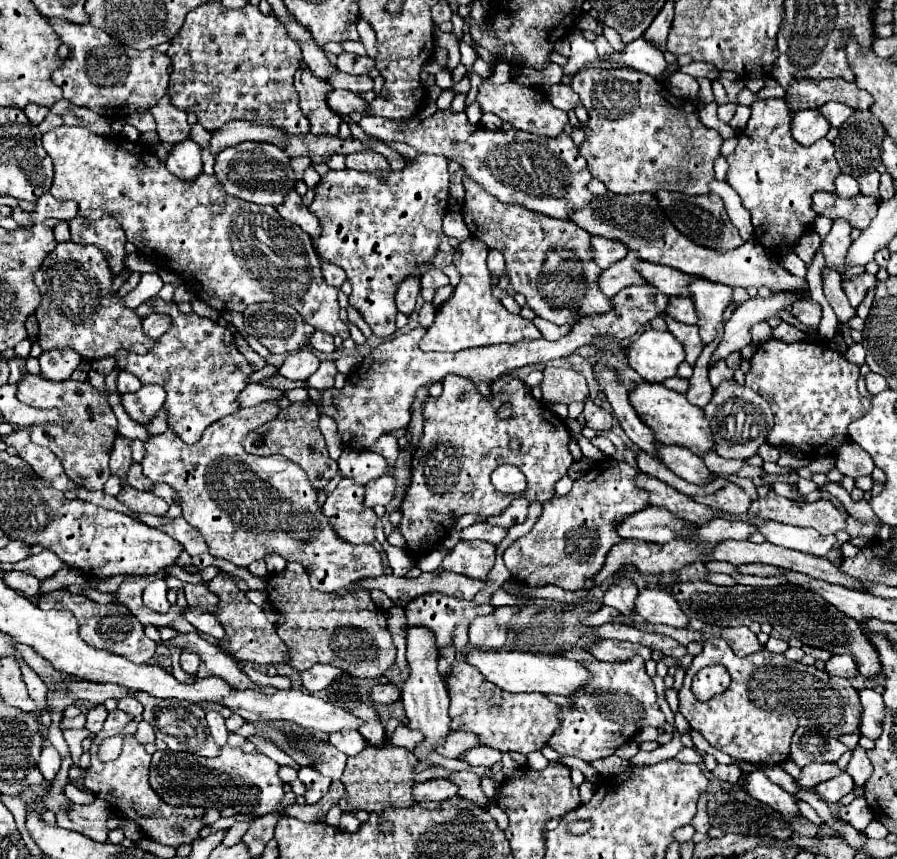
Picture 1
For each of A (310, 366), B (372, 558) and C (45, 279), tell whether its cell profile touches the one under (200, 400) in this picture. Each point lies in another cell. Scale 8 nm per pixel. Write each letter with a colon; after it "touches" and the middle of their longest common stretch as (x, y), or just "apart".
A: apart
B: touches (202, 431)
C: touches (134, 351)

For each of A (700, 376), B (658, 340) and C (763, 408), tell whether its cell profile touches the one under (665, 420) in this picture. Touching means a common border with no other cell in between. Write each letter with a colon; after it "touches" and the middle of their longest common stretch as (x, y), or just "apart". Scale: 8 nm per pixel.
A: touches (692, 403)
B: touches (652, 383)
C: touches (709, 428)

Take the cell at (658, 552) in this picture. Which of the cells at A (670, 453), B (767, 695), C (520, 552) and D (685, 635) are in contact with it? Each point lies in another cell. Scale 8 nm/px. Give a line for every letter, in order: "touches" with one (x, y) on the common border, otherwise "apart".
A: apart
B: apart
C: touches (604, 561)
D: apart

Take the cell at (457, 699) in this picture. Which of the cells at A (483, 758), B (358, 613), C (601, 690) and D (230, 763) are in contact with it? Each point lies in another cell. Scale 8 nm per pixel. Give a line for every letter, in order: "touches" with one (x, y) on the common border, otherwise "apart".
A: touches (493, 747)
B: apart
C: touches (557, 726)
D: apart

